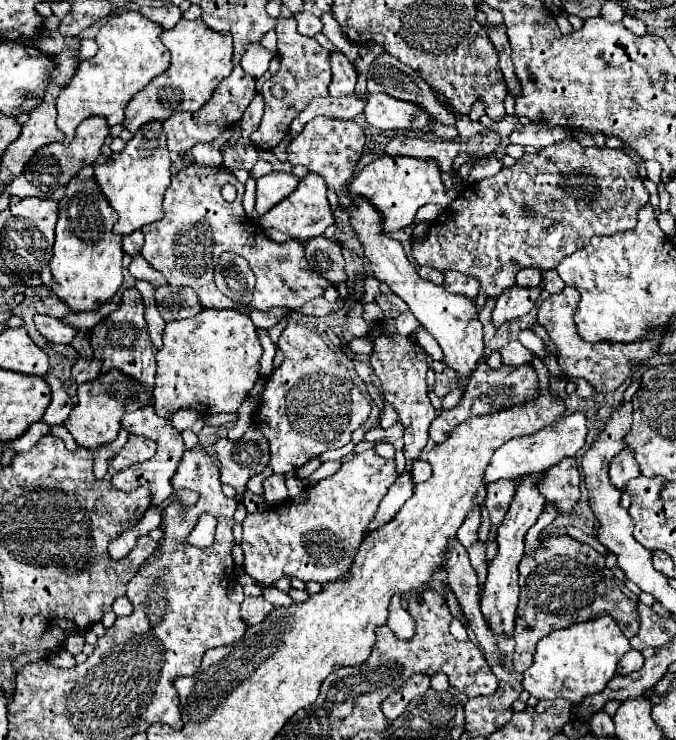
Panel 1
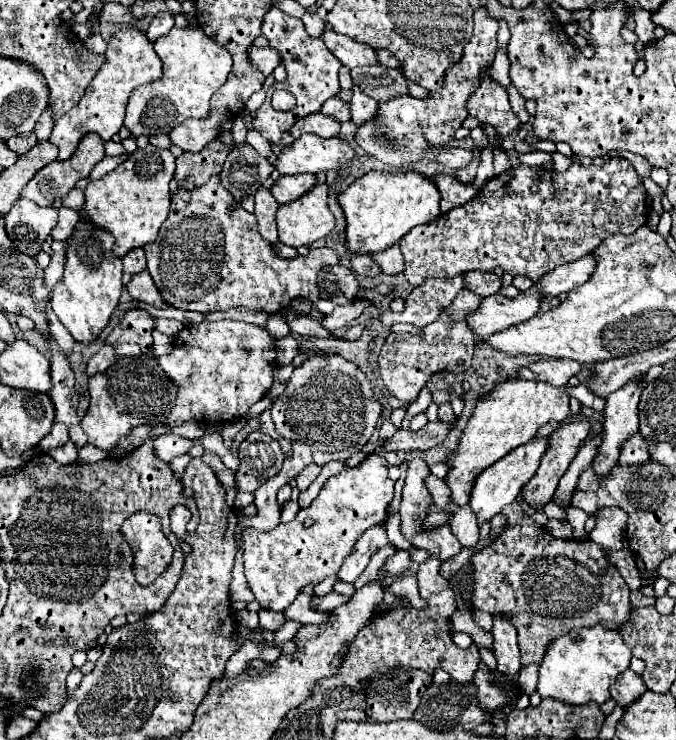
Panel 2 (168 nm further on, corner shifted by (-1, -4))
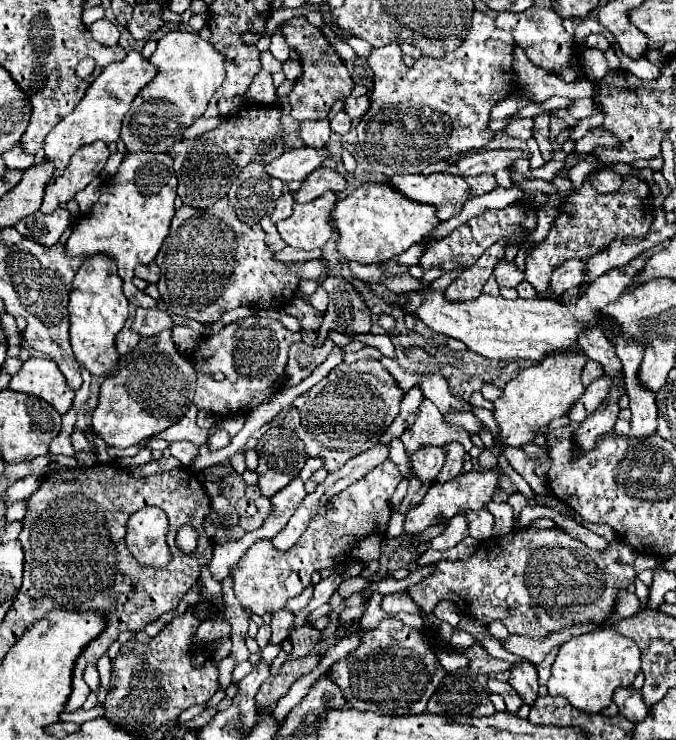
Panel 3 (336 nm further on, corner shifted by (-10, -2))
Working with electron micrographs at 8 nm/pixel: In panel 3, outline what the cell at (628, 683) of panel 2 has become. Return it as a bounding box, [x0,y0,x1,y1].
[613,688,647,724]

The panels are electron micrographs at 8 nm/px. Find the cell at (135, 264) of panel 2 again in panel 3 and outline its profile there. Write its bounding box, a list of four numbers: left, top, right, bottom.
[135,262,159,284]

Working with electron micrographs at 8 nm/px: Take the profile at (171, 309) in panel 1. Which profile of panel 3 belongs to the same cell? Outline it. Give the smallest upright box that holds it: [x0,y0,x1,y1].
[93,330,195,448]

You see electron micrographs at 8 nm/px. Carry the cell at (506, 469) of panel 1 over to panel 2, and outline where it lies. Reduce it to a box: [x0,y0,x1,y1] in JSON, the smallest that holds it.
[470,436,550,524]

